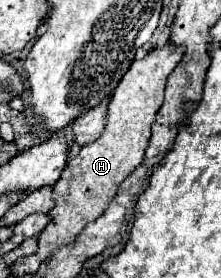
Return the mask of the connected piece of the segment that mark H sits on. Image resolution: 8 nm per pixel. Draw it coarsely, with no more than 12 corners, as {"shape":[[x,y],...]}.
{"shape":[[181,47],[133,61],[69,159],[36,254],[99,219],[141,165]]}

